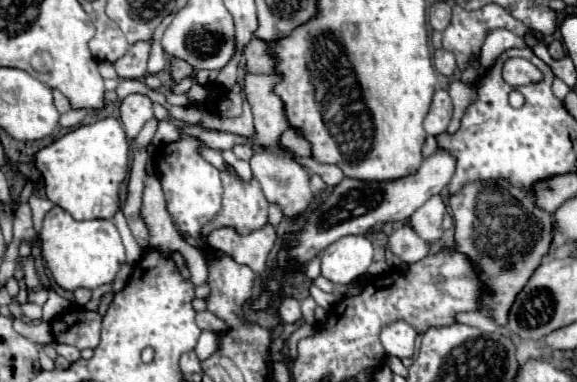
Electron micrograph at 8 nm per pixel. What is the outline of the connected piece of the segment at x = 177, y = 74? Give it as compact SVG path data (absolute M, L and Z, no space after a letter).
M175 59L173 61L173 65L171 65L171 71L173 71L173 77L175 77L175 81L179 81L179 79L183 79L183 77L187 77L187 75L195 75L195 71L193 71L193 67L191 65L187 65L187 63L181 63L179 59Z

